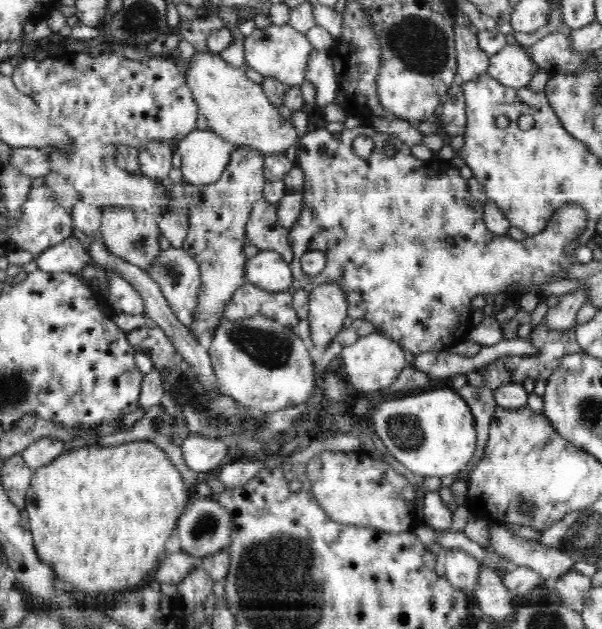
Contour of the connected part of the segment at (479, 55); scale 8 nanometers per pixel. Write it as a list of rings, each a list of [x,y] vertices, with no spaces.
[[[458,21],[454,22],[454,26],[457,68],[453,84],[460,85],[472,82],[487,72],[490,56],[480,48],[476,34],[469,27],[459,25]]]

